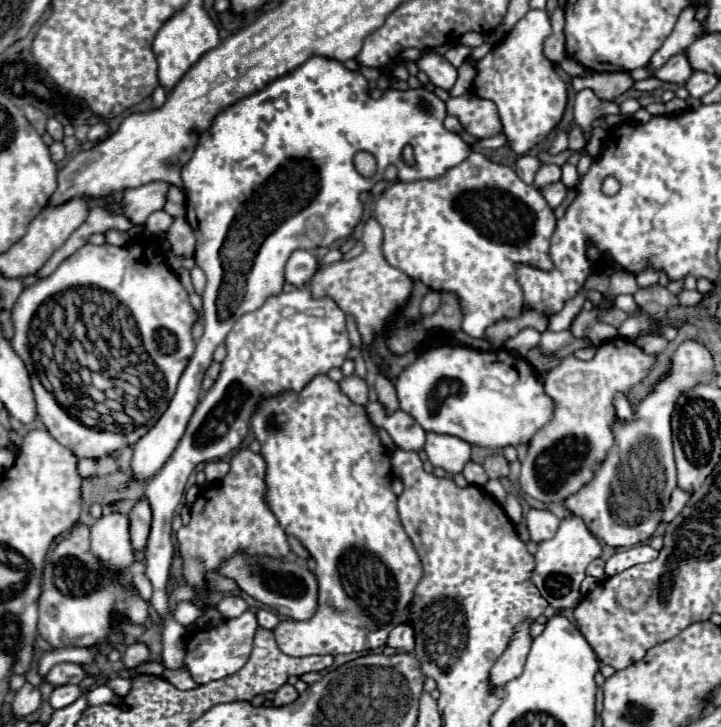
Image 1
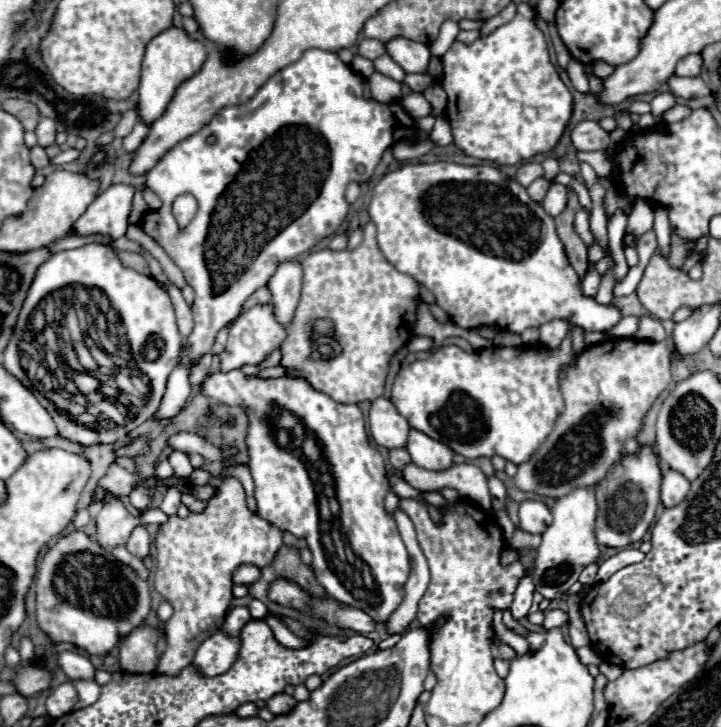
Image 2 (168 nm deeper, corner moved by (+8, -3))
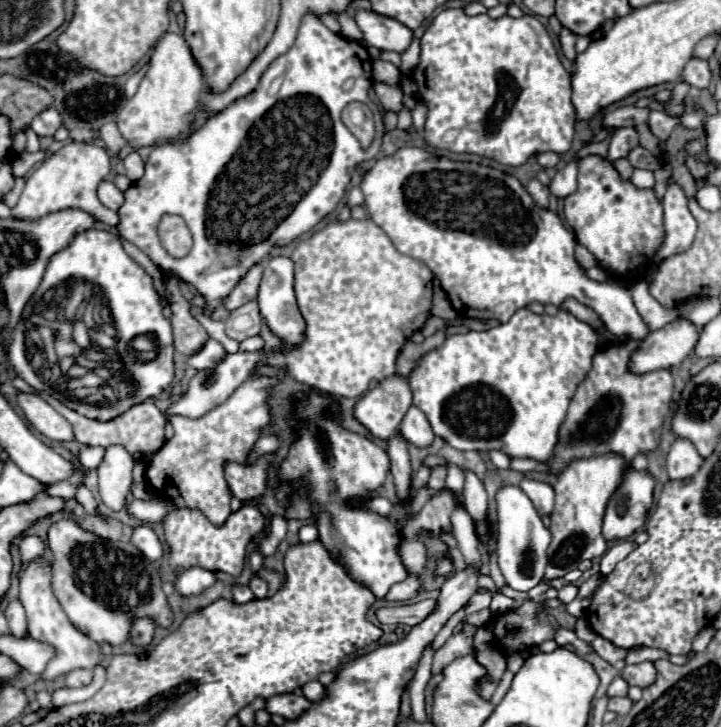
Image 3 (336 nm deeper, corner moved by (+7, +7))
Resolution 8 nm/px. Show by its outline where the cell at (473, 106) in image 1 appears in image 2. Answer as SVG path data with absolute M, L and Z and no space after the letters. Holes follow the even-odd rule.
M411 92L411 94L403 96L403 98L401 98L401 106L403 106L413 118L429 116L429 114L431 114L431 106L429 106L429 102L427 102L425 96L419 94L419 92Z

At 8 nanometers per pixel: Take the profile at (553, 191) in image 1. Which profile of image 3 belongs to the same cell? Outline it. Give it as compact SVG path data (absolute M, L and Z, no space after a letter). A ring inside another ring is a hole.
M568 162L566 168L556 172L556 176L550 182L550 194L556 198L566 198L576 190L576 174L578 174L578 162Z

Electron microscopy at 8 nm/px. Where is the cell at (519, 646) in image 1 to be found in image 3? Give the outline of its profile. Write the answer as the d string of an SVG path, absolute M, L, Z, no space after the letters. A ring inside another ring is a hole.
M504 486L496 494L498 504L498 566L506 578L506 584L518 592L528 592L540 584L546 568L546 548L550 544L550 532L544 528L530 498L522 494L518 486Z

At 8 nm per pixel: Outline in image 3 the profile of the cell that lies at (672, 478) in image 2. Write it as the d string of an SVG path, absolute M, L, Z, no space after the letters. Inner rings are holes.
M676 438L674 444L670 446L668 458L666 458L666 468L668 468L668 478L670 480L686 480L692 478L698 468L702 466L704 458L690 446L690 442Z

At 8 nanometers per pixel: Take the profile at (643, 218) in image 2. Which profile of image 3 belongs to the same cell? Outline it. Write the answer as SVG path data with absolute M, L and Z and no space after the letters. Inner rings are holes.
M634 170L634 176L632 176L632 184L636 188L654 188L656 184L656 178L654 178L654 172L650 170Z

